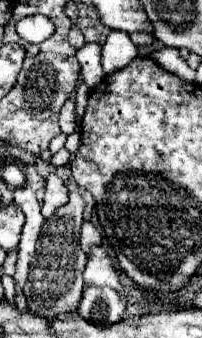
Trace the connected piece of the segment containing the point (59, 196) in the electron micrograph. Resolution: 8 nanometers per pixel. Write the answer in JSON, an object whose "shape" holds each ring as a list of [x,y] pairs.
{"shape":[[[54,172],[48,174],[48,178],[46,178],[46,194],[44,194],[44,202],[42,202],[42,216],[48,218],[60,206],[64,206],[66,202],[68,202],[68,186],[66,186],[66,182]]]}

